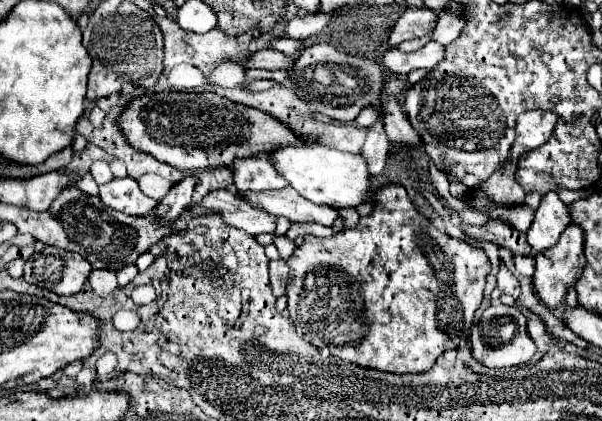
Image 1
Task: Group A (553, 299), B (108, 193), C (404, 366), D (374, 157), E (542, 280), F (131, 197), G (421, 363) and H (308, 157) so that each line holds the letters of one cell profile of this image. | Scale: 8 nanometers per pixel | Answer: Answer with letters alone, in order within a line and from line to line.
A E
B F
C G
D
H

